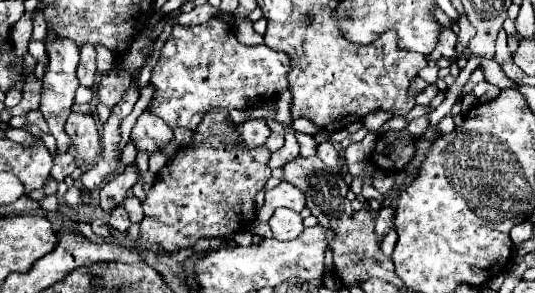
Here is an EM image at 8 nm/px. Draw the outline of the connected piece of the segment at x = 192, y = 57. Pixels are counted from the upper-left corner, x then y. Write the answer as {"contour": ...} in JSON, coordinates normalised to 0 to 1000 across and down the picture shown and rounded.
{"contour":[[[409,58],[391,65],[383,85],[368,92],[342,92],[327,85],[316,133],[308,140],[297,208],[282,242],[279,290],[290,304],[286,338],[279,345],[279,379],[301,399],[316,433],[350,433],[364,447],[383,386],[394,372],[465,372],[469,352],[503,345],[518,317],[536,304],[536,242],[540,242],[540,188],[503,167],[499,154],[462,160],[450,154],[439,126],[439,106],[428,78],[409,72]]]}

